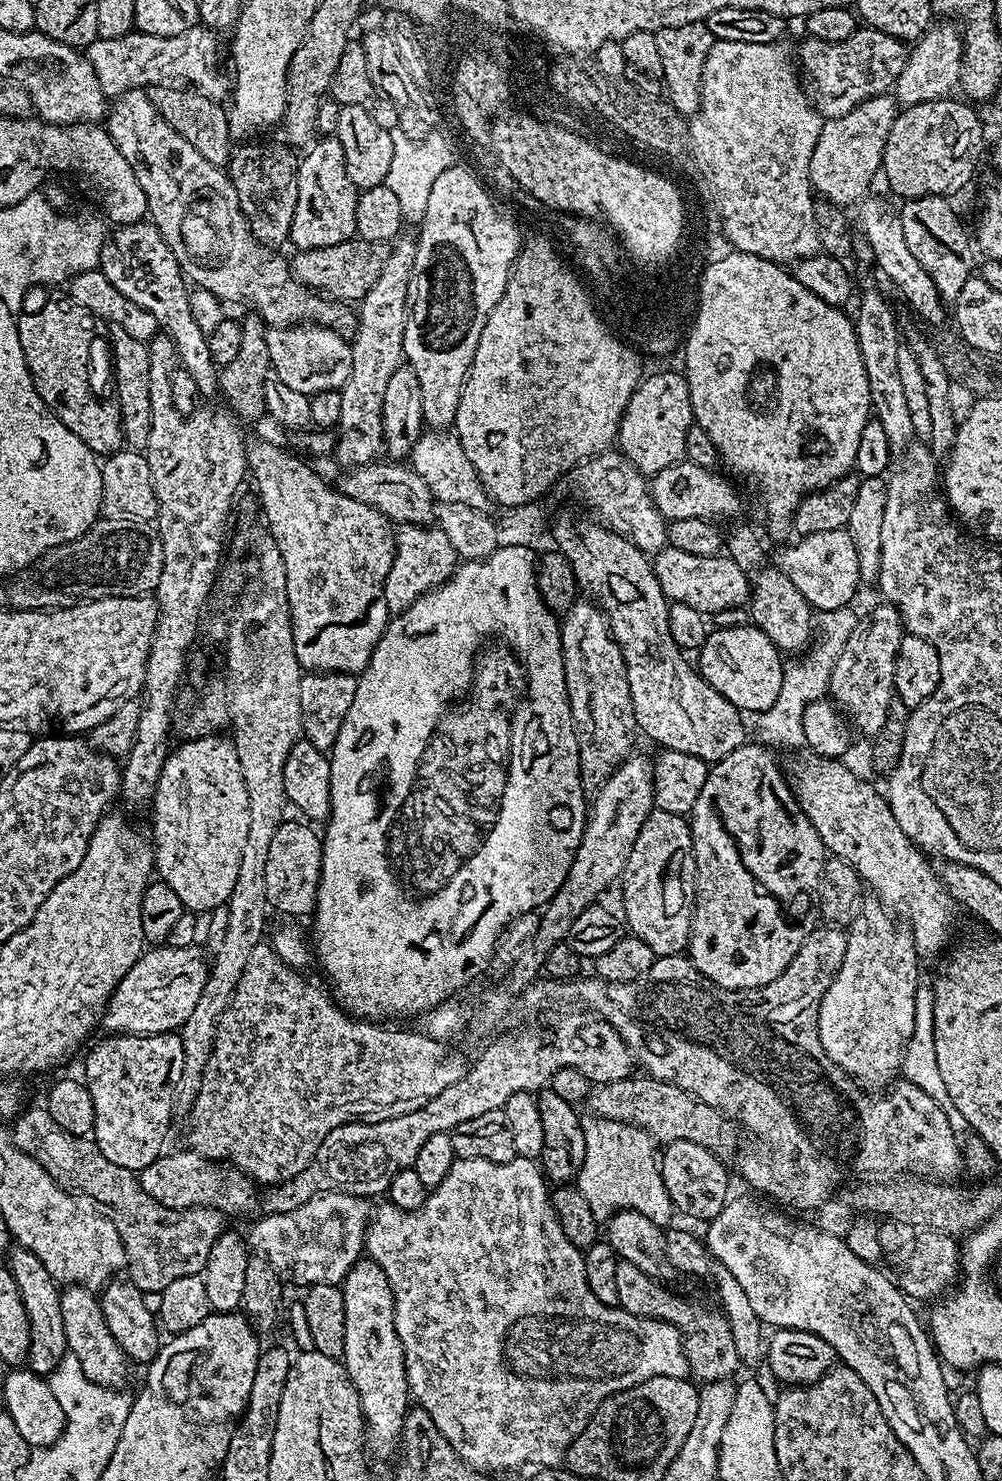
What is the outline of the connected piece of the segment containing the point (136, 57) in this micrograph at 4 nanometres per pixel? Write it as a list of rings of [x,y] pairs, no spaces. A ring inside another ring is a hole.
[[[205,26],[173,36],[155,36],[133,30],[118,38],[96,39],[86,49],[86,55],[108,98],[117,98],[132,89],[147,90],[165,82],[179,82],[216,94],[220,88],[220,56],[216,53],[216,38],[217,33]]]

